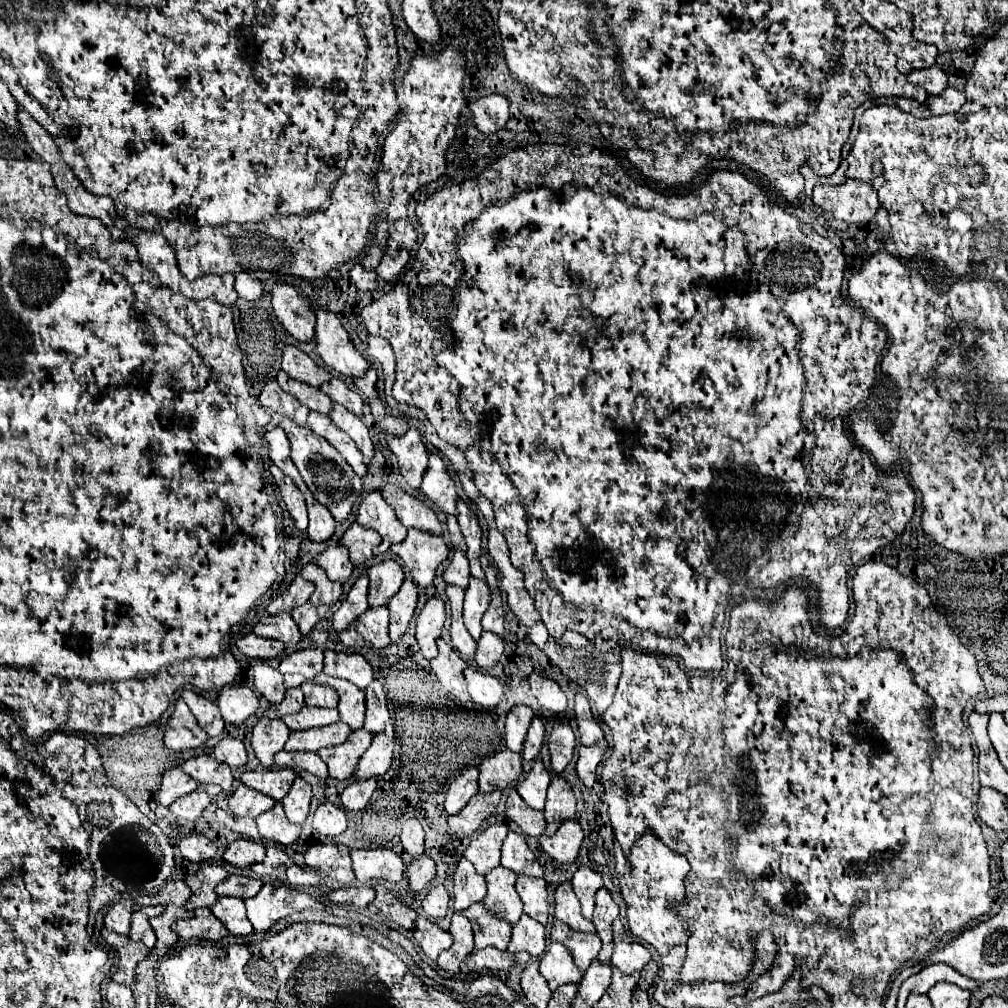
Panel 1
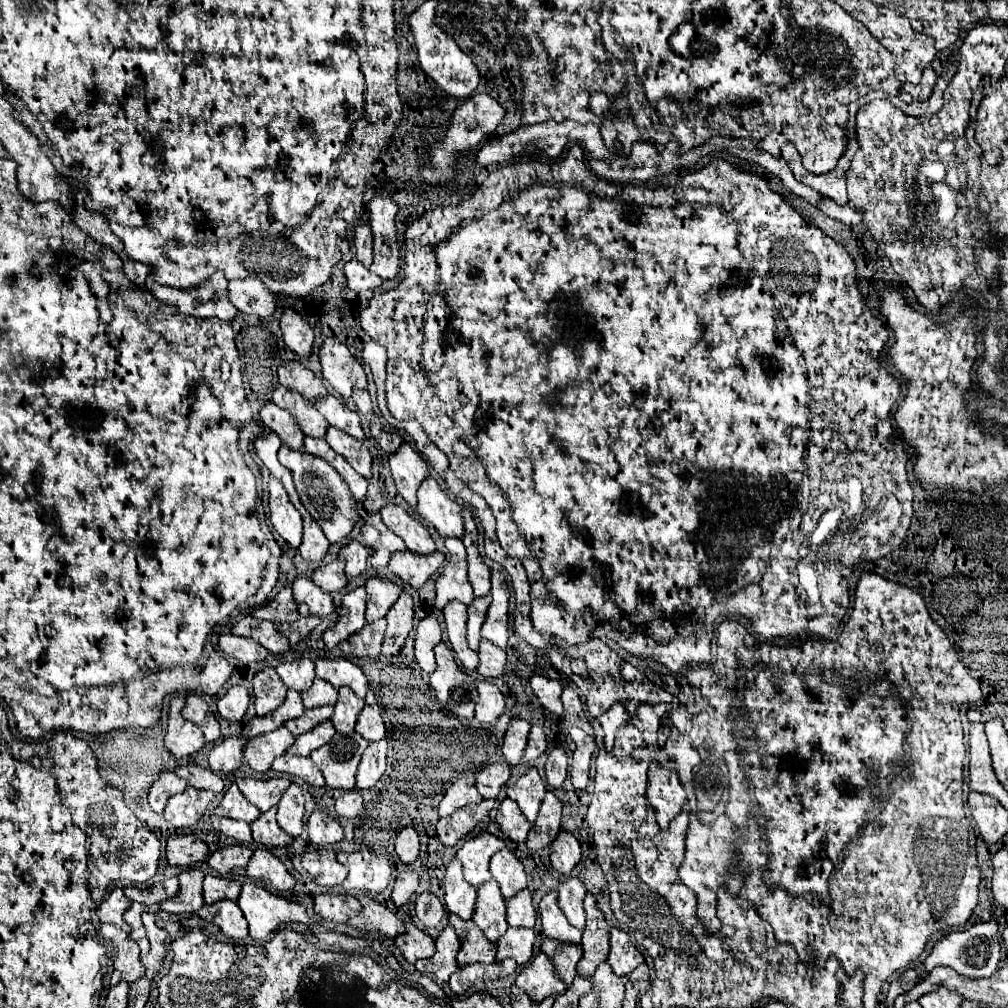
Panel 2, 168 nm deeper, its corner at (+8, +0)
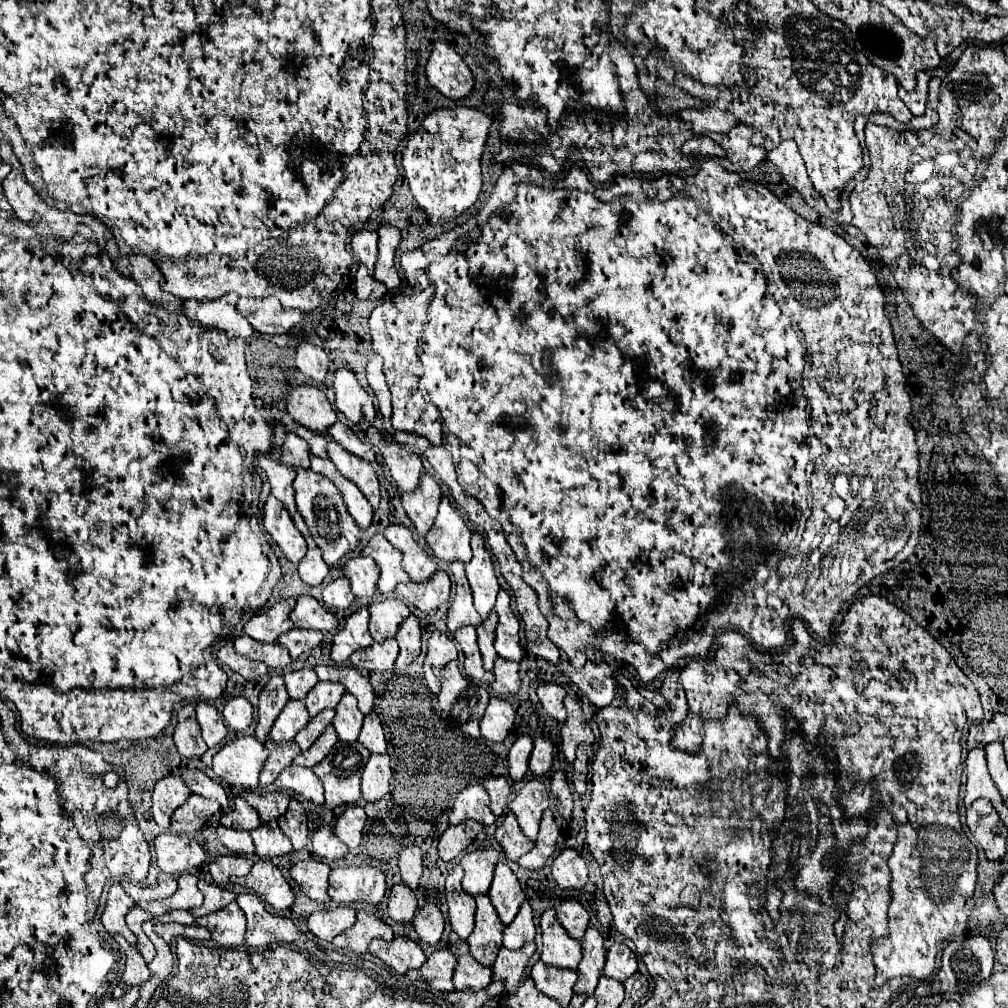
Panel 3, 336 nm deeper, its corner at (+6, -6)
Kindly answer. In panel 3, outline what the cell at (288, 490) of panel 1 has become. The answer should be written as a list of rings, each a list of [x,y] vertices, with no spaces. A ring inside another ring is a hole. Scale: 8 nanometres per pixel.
[[[269,495],[267,503],[265,503],[263,527],[275,539],[275,543],[281,547],[283,555],[289,561],[299,563],[305,557],[307,545],[305,545],[303,535],[293,525],[293,519],[289,517],[285,505],[281,505],[281,501],[277,501],[277,497],[273,497],[273,495]]]

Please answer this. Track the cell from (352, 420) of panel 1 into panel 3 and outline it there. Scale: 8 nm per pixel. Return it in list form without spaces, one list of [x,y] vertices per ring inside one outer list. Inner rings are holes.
[[[329,441],[327,451],[329,451],[329,459],[335,463],[337,471],[341,475],[345,475],[349,481],[353,481],[363,491],[363,495],[373,505],[373,509],[377,509],[379,481],[377,481],[377,473],[373,469],[373,465],[367,461],[361,461],[361,457],[353,457],[353,453],[349,453],[347,449],[341,449],[341,445],[337,445],[337,441]]]

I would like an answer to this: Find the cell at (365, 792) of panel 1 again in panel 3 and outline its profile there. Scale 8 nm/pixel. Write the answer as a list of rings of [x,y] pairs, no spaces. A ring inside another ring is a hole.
[[[349,805],[337,817],[333,831],[343,843],[347,843],[351,849],[355,849],[361,843],[361,833],[363,833],[365,821],[367,821],[367,815],[365,815],[363,807],[361,805]]]

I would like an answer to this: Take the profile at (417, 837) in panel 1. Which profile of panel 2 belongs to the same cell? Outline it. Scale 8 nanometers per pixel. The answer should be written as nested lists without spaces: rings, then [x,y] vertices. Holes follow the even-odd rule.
[[[403,827],[397,833],[395,853],[401,859],[401,863],[405,863],[405,865],[411,865],[417,859],[417,855],[419,855],[419,835],[413,827]]]

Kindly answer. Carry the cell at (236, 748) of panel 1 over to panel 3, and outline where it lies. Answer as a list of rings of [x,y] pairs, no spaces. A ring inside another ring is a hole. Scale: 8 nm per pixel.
[[[239,737],[215,753],[213,773],[233,787],[255,789],[265,757],[267,749],[257,737]]]

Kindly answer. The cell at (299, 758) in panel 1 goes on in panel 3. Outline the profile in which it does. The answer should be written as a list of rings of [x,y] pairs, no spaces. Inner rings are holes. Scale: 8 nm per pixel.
[[[289,765],[279,773],[279,777],[273,783],[277,789],[311,799],[313,803],[323,803],[323,789],[321,781],[317,781],[315,773],[309,767],[301,765]]]

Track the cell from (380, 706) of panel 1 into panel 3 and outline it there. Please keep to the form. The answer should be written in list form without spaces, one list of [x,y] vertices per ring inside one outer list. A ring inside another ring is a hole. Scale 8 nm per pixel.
[[[375,711],[365,715],[363,729],[359,733],[359,743],[365,745],[371,753],[387,753],[387,739],[383,733],[383,723]]]

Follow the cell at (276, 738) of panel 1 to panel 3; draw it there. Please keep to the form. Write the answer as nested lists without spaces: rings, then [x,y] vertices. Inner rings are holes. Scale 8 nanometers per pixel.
[[[267,741],[265,743],[267,751],[269,751],[269,757],[263,765],[263,771],[261,771],[261,777],[259,777],[259,785],[265,787],[265,785],[271,785],[277,775],[291,765],[291,761],[301,753],[299,745],[295,741],[289,741],[289,743],[275,743],[275,741]]]

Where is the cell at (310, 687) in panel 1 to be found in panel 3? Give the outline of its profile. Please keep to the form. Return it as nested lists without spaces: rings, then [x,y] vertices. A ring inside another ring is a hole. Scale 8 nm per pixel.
[[[319,681],[311,693],[307,695],[305,703],[307,703],[307,711],[311,717],[315,717],[319,711],[327,709],[327,707],[335,707],[341,697],[345,693],[345,687],[343,685],[337,685],[337,683],[323,683]]]

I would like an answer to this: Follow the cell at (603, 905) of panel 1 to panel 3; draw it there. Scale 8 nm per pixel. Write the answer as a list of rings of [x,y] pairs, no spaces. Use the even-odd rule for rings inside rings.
[[[589,925],[583,941],[583,959],[579,963],[579,969],[577,969],[577,983],[573,987],[575,993],[585,993],[585,995],[593,995],[595,987],[597,987],[597,981],[603,973],[603,967],[605,967],[605,945],[603,945],[603,937],[601,933]]]

